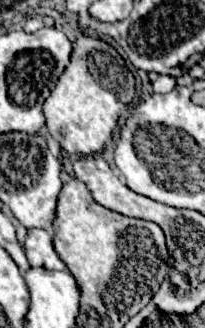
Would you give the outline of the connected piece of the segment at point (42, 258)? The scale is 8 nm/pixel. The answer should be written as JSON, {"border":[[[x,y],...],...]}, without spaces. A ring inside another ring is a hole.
{"border":[[[28,230],[26,238],[26,258],[32,266],[44,266],[50,270],[66,270],[66,264],[56,256],[54,244],[52,244],[52,232],[48,230]]]}

